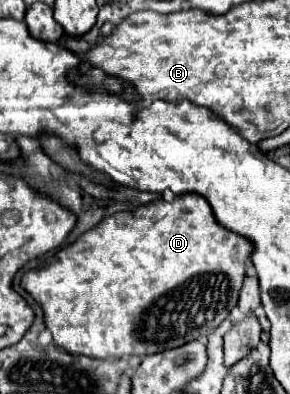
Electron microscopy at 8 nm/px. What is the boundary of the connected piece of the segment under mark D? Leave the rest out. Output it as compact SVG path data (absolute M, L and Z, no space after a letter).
M185 193L171 203L157 199L135 211L105 217L75 243L63 247L55 263L27 271L21 285L41 303L45 325L57 347L73 355L97 359L123 355L143 357L203 339L217 329L239 301L239 291L245 281L245 263L251 253L253 243L219 225L205 197Z

